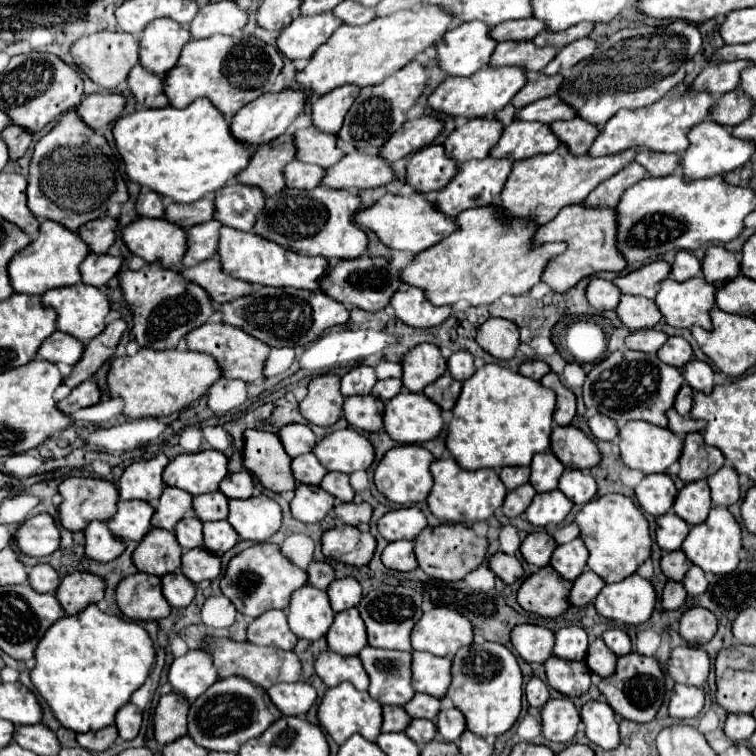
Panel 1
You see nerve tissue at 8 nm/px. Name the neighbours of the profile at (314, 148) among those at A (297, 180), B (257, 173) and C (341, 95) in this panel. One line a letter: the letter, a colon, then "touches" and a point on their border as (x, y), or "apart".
A: touches (310, 163)
B: touches (294, 146)
C: touches (323, 131)

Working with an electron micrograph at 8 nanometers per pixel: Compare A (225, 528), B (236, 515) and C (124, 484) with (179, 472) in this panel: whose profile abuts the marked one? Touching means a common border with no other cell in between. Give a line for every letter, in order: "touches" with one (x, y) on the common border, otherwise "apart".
A: apart
B: apart
C: touches (162, 473)

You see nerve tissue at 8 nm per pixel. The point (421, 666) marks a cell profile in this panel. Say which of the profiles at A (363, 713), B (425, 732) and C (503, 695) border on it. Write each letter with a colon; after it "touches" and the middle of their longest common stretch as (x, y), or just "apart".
A: apart
B: apart
C: touches (451, 677)

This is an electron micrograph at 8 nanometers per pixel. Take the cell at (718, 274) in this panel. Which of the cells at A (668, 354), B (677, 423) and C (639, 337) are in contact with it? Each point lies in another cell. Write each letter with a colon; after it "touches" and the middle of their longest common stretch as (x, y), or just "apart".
A: apart
B: apart
C: apart

